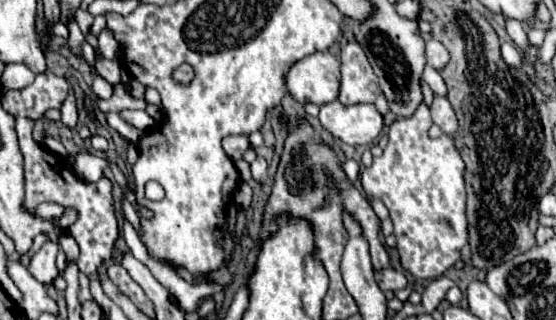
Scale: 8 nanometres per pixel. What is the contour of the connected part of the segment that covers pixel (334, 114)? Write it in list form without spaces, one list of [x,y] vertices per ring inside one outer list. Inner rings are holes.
[[[339,100],[321,106],[323,128],[345,144],[371,144],[383,130],[383,118],[373,104],[343,106]]]

